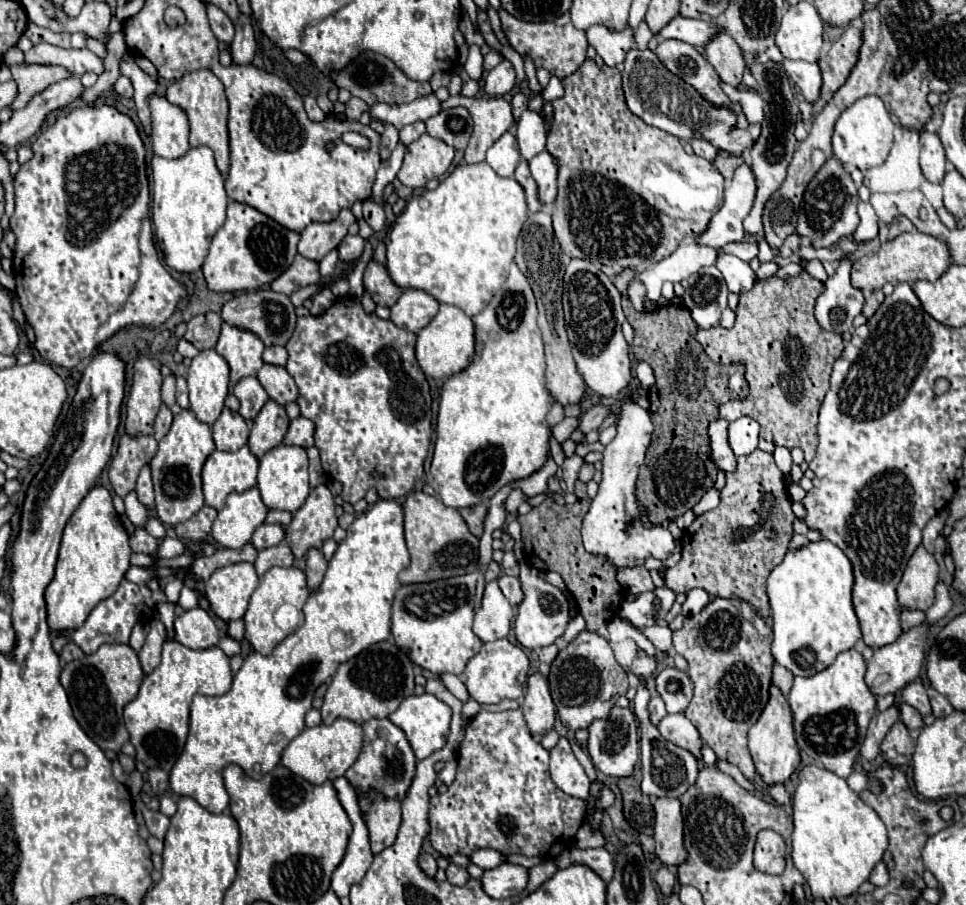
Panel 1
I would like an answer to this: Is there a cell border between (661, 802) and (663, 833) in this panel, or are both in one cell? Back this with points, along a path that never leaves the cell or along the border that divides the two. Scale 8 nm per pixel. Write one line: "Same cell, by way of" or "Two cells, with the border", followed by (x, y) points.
Same cell, by way of (671, 819)

